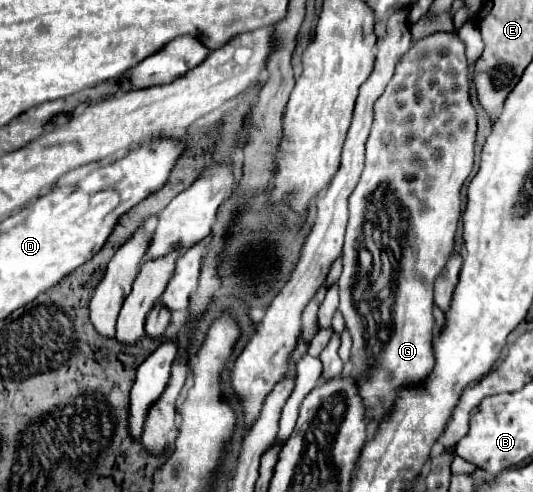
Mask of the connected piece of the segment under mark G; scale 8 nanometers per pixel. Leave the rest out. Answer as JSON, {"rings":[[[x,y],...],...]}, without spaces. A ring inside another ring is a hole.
{"rings":[[[439,32],[411,44],[391,84],[375,102],[375,122],[367,140],[365,170],[349,200],[349,226],[343,246],[343,272],[339,278],[339,310],[353,338],[353,376],[359,380],[359,392],[371,408],[369,416],[375,422],[379,414],[373,410],[379,402],[385,406],[381,414],[387,414],[395,400],[395,392],[405,384],[417,384],[427,378],[435,364],[431,350],[435,324],[431,312],[433,280],[453,252],[453,236],[461,212],[459,190],[473,168],[475,120],[477,114],[467,92],[465,46],[449,32]],[[383,182],[389,184],[409,214],[407,236],[401,242],[401,272],[391,296],[377,294],[369,300],[355,300],[351,278],[357,272],[357,238],[361,236],[367,212],[365,202]]]}

